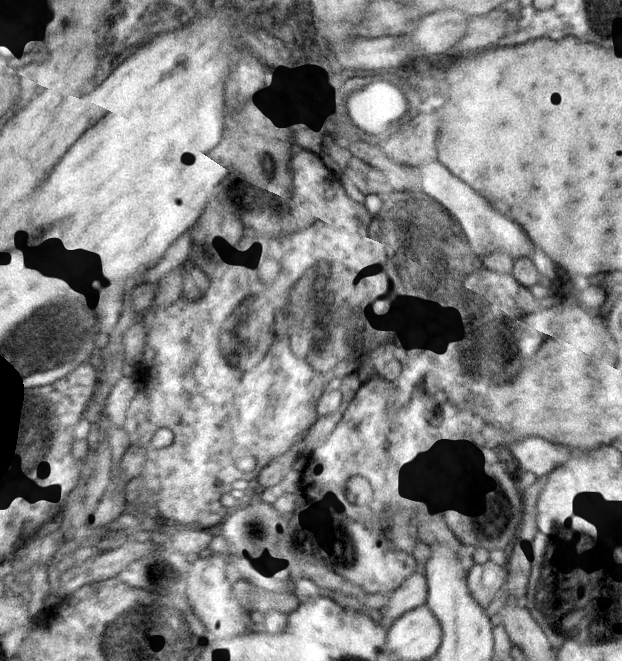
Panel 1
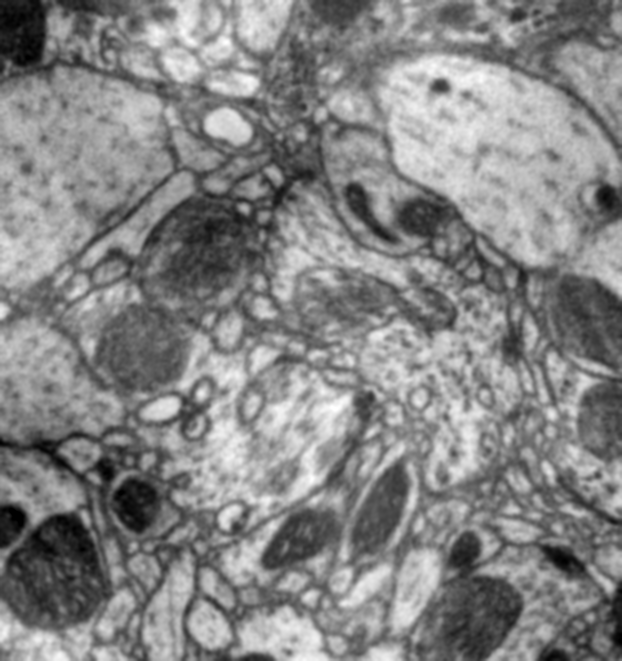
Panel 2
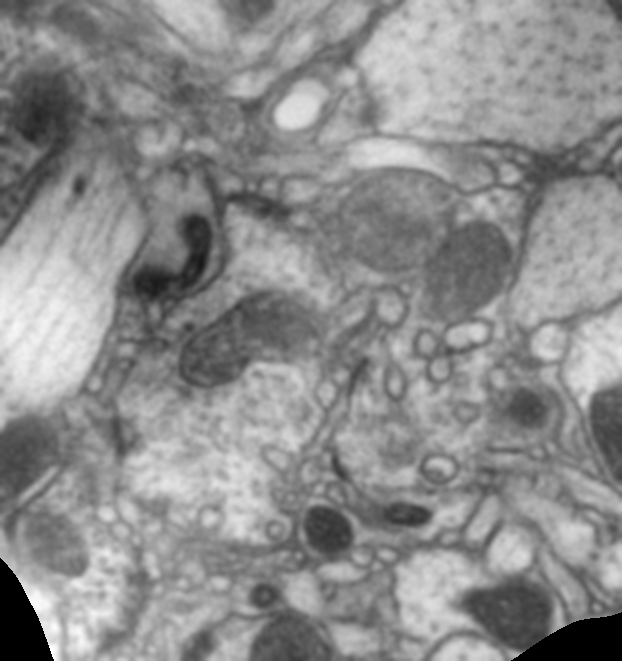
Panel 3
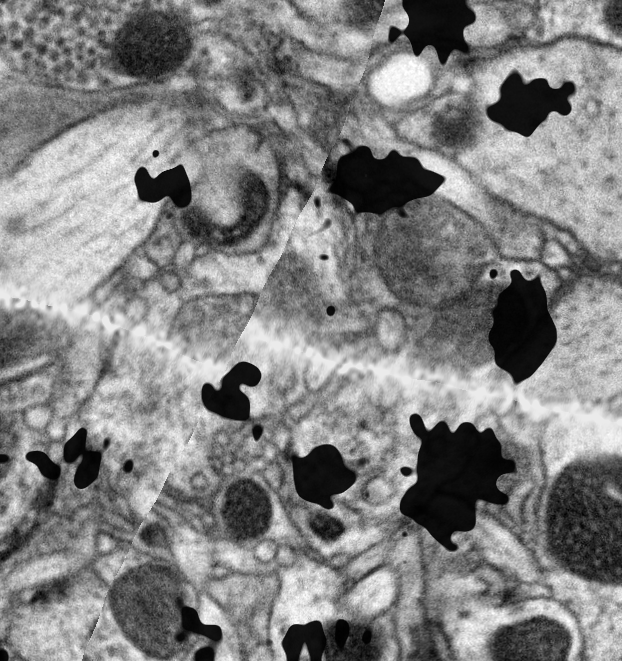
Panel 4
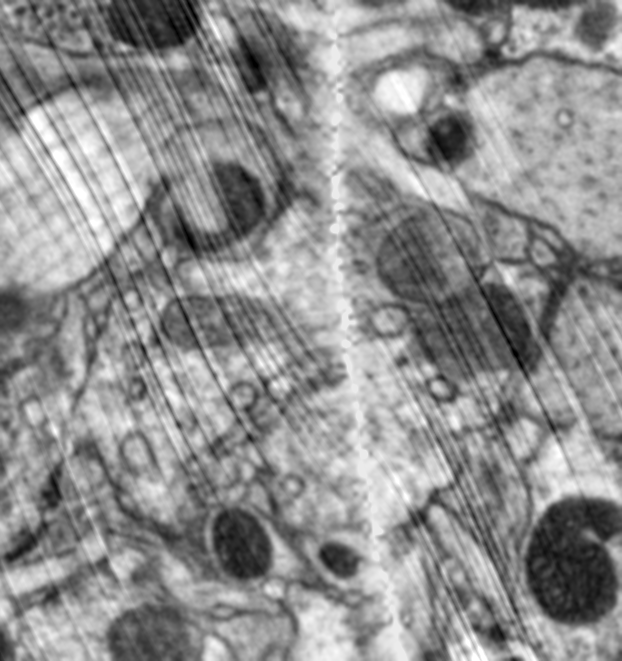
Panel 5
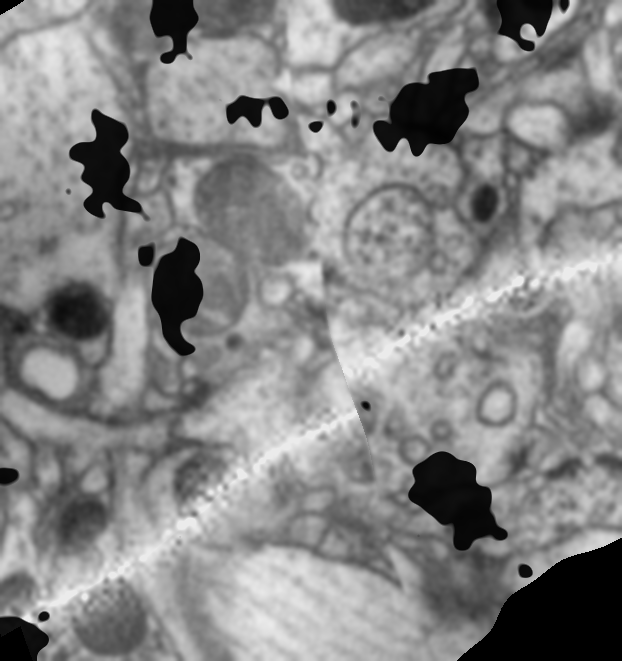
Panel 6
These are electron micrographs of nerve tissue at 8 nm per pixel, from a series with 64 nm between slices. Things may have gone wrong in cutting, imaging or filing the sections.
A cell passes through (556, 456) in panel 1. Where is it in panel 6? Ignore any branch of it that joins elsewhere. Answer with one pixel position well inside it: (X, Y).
(308, 87)

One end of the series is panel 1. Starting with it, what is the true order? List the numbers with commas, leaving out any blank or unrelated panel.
1, 2, 3, 4, 5, 6

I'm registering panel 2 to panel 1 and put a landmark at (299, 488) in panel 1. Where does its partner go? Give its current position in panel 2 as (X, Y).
(361, 435)

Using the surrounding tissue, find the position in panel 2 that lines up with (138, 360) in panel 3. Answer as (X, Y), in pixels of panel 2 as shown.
(475, 280)

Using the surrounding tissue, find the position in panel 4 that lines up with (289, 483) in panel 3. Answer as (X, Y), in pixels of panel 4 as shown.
(234, 444)

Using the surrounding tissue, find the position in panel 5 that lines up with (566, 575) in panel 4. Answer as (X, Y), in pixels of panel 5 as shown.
(538, 617)

